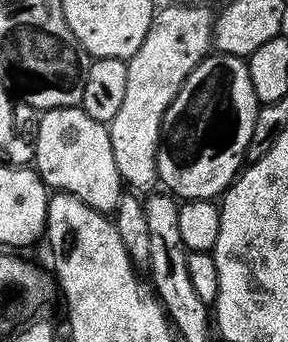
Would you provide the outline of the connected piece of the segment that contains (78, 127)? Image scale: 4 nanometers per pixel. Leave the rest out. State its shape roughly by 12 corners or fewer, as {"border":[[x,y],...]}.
{"border":[[80,107],[35,125],[50,190],[112,214],[123,192],[106,122]]}

